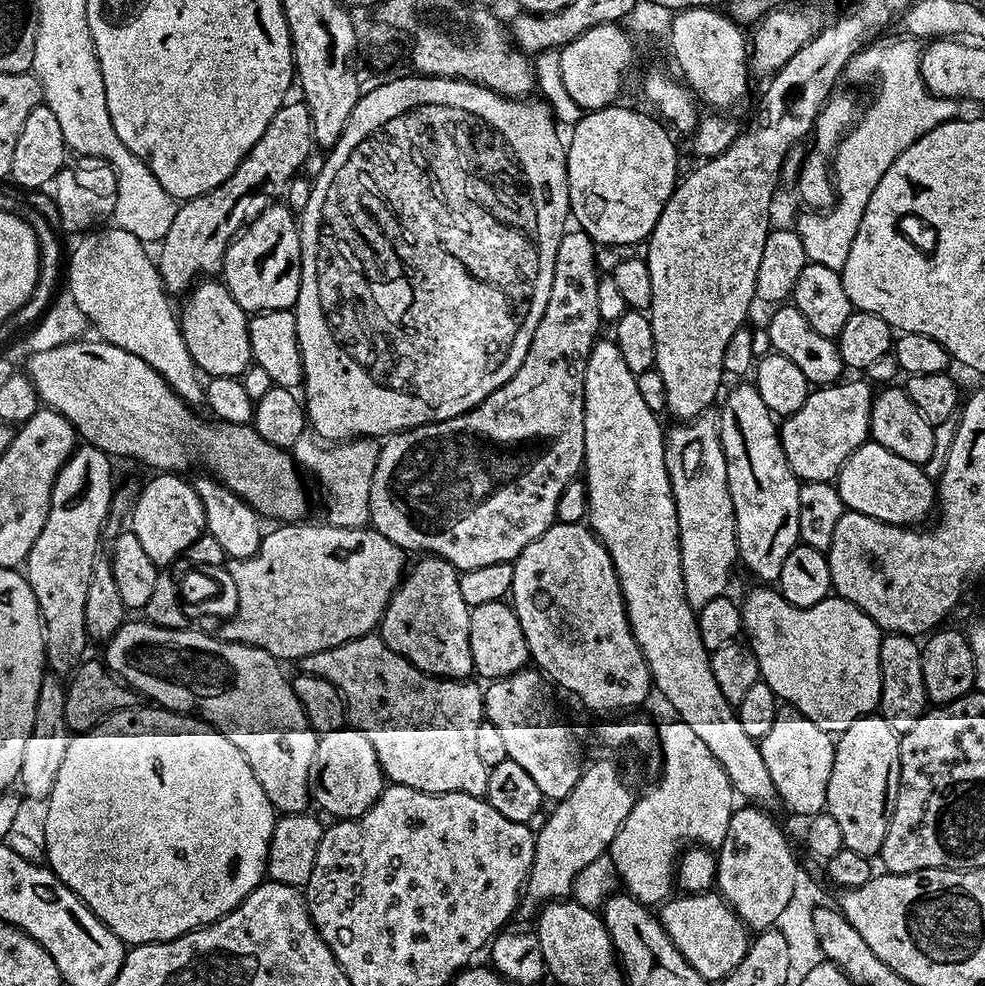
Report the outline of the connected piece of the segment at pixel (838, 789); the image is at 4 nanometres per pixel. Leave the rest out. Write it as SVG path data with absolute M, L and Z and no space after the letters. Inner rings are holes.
M878 714L858 718L835 741L834 766L826 786L826 811L834 814L842 830L844 847L862 856L875 857L886 838L900 781L900 736Z

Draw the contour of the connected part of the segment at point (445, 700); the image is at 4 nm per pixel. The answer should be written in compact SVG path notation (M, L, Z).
M376 634L360 636L342 646L334 646L330 650L318 650L318 654L304 656L298 661L298 668L301 673L309 676L321 676L323 680L330 682L339 690L340 697L342 697L346 705L346 716L350 721L351 727L362 730L366 734L366 738L370 738L370 742L378 754L380 767L383 768L385 777L391 783L410 786L419 792L465 792L471 796L487 797L490 769L482 762L482 758L478 758L477 749L478 726L486 719L484 715L484 694L481 685L471 684L473 681L468 678L446 680L442 676L426 674L422 670L415 668L405 656L400 656L394 650L390 650L390 646L386 646L386 642Z

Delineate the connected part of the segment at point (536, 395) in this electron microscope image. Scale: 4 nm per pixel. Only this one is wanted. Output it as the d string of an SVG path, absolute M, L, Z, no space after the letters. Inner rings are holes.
M572 230L565 231L564 237L558 242L558 254L554 258L554 282L550 286L550 298L546 302L546 310L542 314L542 318L534 330L534 338L530 342L530 350L526 350L526 358L522 362L522 366L518 366L516 373L514 373L501 388L494 390L494 394L490 394L481 404L474 406L468 412L458 414L454 418L446 418L437 424L420 424L416 428L405 428L402 432L393 432L380 444L380 453L377 456L377 468L374 470L373 482L370 485L370 524L371 527L376 529L378 534L390 538L390 542L394 542L397 548L403 548L405 553L412 554L412 552L420 552L416 554L439 556L440 559L453 564L461 573L478 570L479 567L493 566L495 563L512 564L522 554L522 550L526 550L526 546L530 546L530 542L534 542L534 538L538 538L542 535L551 524L557 523L556 507L558 506L558 502L562 498L564 491L567 490L569 484L573 483L582 472L582 465L584 463L584 371L588 365L588 356L592 352L592 348L595 346L598 337L601 335L600 327L602 327L600 311L598 310L598 286L600 285L600 277L602 275L601 269L596 269L596 251L598 251L598 248L583 230L575 231L576 232L572 232Z

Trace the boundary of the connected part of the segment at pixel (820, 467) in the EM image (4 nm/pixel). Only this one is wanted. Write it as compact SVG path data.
M847 380L813 387L799 410L783 417L779 425L786 462L801 481L835 481L840 475L840 467L863 444L869 443L874 388L864 380Z

